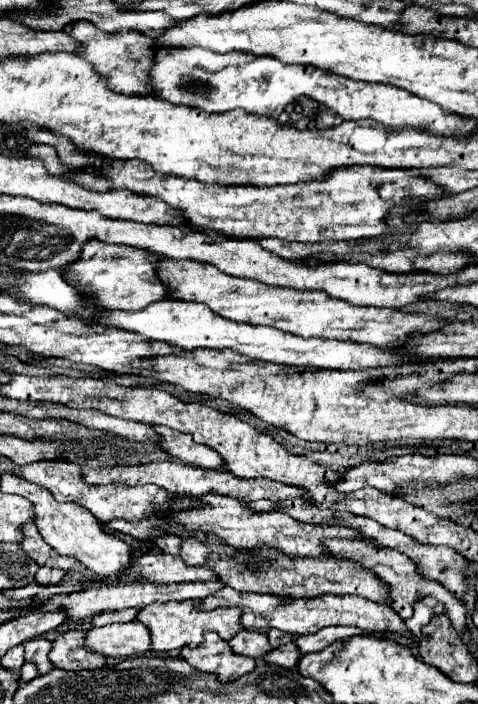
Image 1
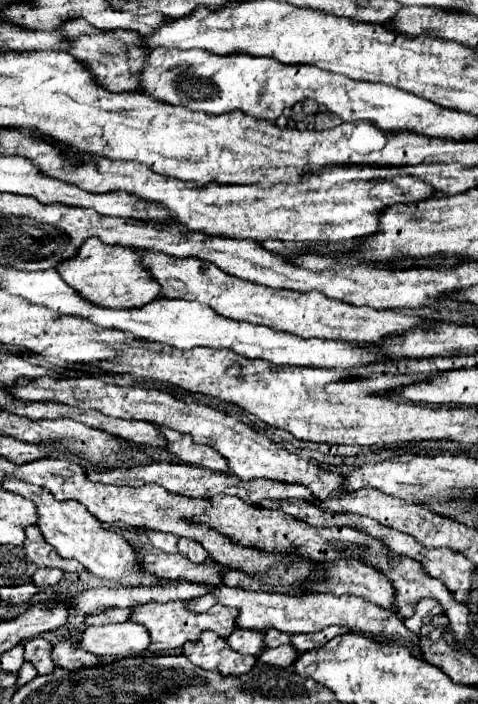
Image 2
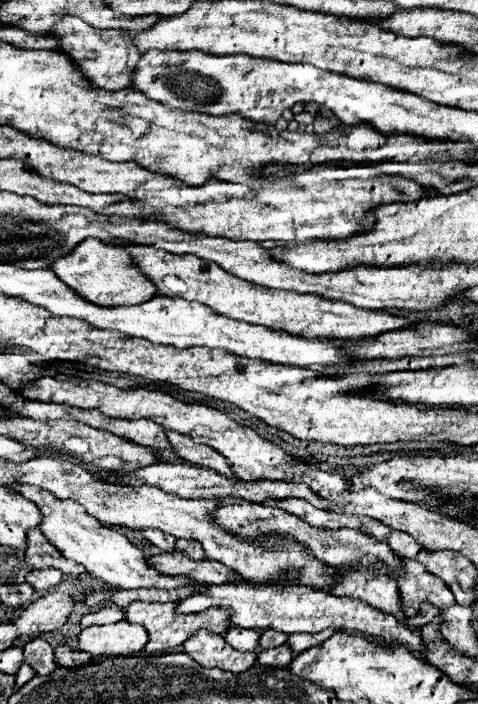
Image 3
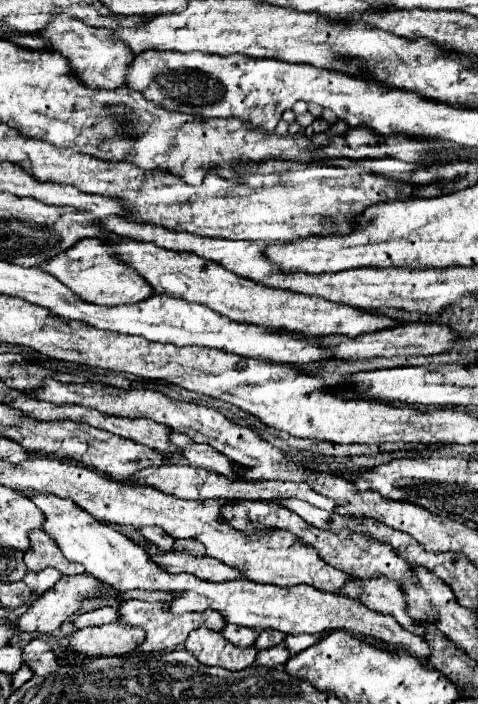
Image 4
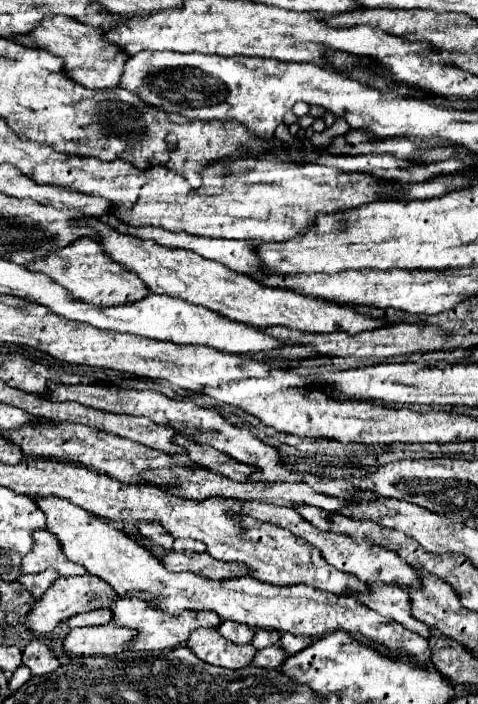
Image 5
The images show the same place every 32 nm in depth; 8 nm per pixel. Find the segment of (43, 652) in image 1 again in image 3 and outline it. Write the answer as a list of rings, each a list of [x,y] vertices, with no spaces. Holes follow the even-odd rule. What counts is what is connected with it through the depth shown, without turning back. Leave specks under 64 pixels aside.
[[[32,640],[24,646],[24,662],[28,662],[36,674],[44,676],[58,668],[54,662],[54,650],[46,640]]]

